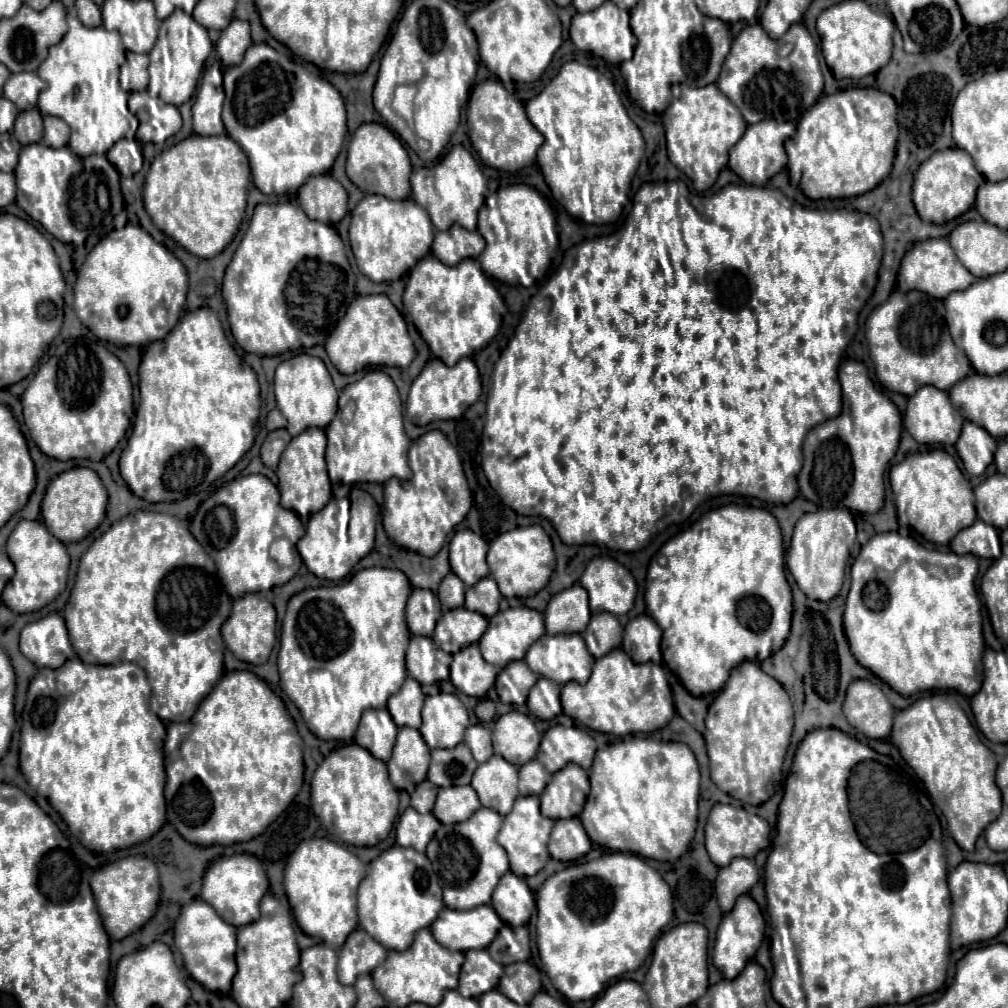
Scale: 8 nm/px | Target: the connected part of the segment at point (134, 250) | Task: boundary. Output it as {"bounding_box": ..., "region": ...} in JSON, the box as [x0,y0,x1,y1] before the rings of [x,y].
{"bounding_box":[74,224,188,348],"region":[[[126,224],[122,230],[114,230],[104,236],[86,256],[74,284],[74,312],[78,314],[80,322],[100,340],[116,344],[118,348],[144,348],[150,342],[162,340],[178,324],[184,310],[186,292],[188,274],[184,264],[138,224]]]}

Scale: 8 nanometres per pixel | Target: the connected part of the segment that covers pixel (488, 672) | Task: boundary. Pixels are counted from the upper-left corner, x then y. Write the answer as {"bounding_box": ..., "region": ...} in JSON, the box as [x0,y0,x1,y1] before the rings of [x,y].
{"bounding_box":[450,644,498,698],"region":[[[470,644],[468,648],[462,648],[458,654],[454,654],[454,660],[450,664],[450,680],[456,686],[456,690],[484,698],[486,692],[494,686],[494,680],[498,676],[498,668],[488,664],[478,650],[478,644]]]}

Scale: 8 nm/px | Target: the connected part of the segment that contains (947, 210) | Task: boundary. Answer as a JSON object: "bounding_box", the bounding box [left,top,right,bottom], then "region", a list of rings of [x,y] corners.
{"bounding_box":[912,148,984,224],"region":[[[960,148],[934,152],[924,164],[920,164],[914,176],[912,200],[914,200],[916,212],[922,220],[934,222],[934,224],[944,224],[948,220],[954,220],[974,206],[976,192],[983,182],[984,178],[974,168],[974,162],[968,156],[968,152]]]}

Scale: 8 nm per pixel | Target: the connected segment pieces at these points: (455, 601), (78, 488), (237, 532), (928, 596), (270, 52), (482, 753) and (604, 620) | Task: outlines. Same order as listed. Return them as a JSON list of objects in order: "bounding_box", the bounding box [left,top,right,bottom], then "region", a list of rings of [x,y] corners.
[{"bounding_box":[438,572,466,610],"region":[[[450,572],[442,580],[442,584],[440,584],[438,598],[440,598],[440,602],[442,602],[442,606],[446,610],[450,610],[450,608],[462,608],[464,606],[464,592],[466,592],[464,582],[456,574]]]},{"bounding_box":[40,468,108,544],"region":[[[72,468],[56,476],[46,488],[40,520],[60,542],[64,544],[80,542],[104,520],[106,502],[108,502],[108,494],[106,494],[106,488],[102,486],[100,476],[90,468]]]},{"bounding_box":[190,474,304,598],"region":[[[262,474],[238,476],[204,500],[190,522],[190,532],[214,558],[218,578],[232,598],[240,598],[246,592],[282,586],[296,576],[302,565],[297,550],[296,561],[291,566],[276,564],[268,554],[274,538],[286,534],[292,542],[296,542],[304,536],[304,526],[292,510],[284,510],[280,506],[278,488]]]},{"bounding_box":[844,532,985,696],"region":[[[884,532],[872,536],[870,542],[862,546],[850,574],[852,586],[844,610],[844,634],[848,636],[852,654],[864,668],[874,672],[900,696],[931,690],[958,690],[972,696],[980,690],[985,643],[980,616],[982,604],[976,592],[976,556],[930,550],[914,538],[904,538],[898,532]]]},{"bounding_box":[222,44,346,194],"region":[[[252,44],[244,54],[244,60],[238,66],[232,66],[224,72],[224,110],[222,122],[228,136],[242,146],[250,160],[252,180],[256,188],[264,194],[288,194],[296,192],[308,176],[320,172],[328,174],[336,156],[342,150],[346,128],[346,108],[340,92],[324,78],[314,76],[304,66],[294,66],[292,72],[286,72],[278,62],[278,52],[268,44]]]},{"bounding_box":[464,724,494,764],"region":[[[476,724],[470,726],[466,736],[464,736],[464,744],[468,744],[468,748],[472,750],[472,756],[478,764],[486,762],[494,752],[492,752],[492,740],[490,740],[492,732],[484,726],[484,724]]]},{"bounding_box":[582,612,624,658],"region":[[[600,612],[592,616],[582,636],[588,651],[595,658],[600,658],[620,646],[622,630],[624,628],[620,626],[616,616],[612,616],[610,612]]]}]

